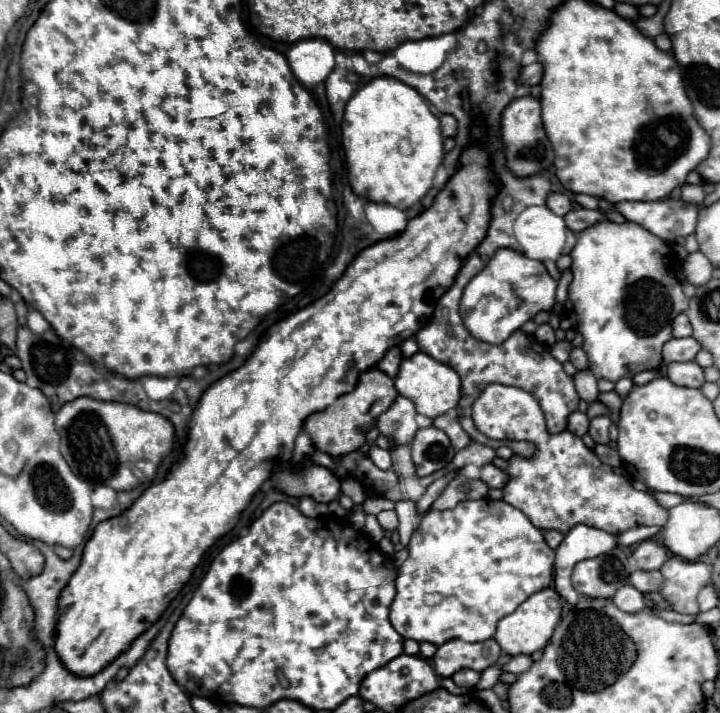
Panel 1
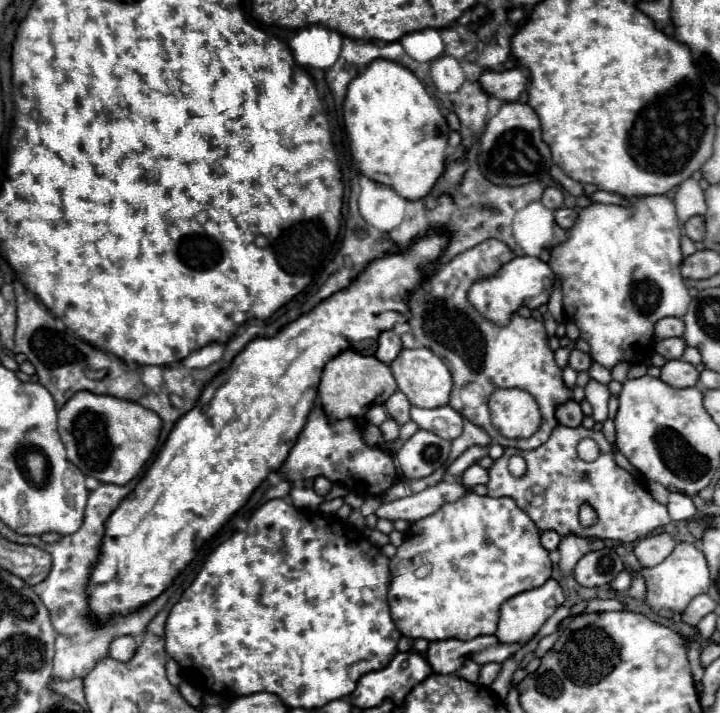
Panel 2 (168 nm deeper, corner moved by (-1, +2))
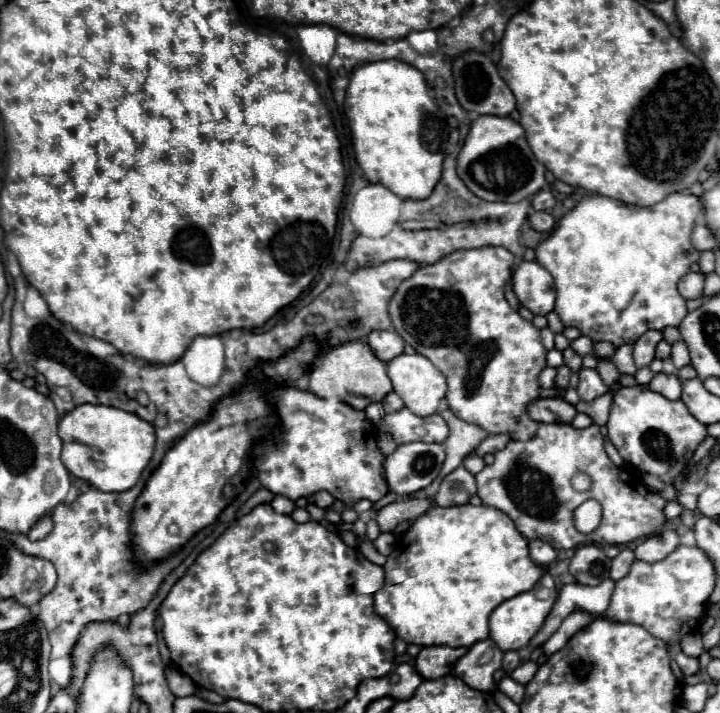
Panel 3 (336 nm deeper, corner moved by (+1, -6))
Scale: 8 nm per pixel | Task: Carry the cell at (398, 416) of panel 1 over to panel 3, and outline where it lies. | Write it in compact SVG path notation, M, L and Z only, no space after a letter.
M389 392L383 398L383 408L385 408L385 412L397 412L397 410L403 408L403 400L395 392Z

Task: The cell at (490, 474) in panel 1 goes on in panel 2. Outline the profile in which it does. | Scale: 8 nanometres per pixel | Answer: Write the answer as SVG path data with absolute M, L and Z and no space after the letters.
M473 464L471 468L467 468L467 472L461 476L461 482L467 484L467 486L477 486L477 484L487 484L489 482L489 472L479 466L479 464Z

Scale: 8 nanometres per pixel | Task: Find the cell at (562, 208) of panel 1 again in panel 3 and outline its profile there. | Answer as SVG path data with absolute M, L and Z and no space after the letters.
M543 188L541 192L537 192L537 196L533 196L531 200L533 210L551 210L555 206L555 196L549 188Z

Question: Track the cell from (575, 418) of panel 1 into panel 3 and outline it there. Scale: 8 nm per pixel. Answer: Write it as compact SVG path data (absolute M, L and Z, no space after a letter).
M539 398L527 406L529 416L535 422L565 422L569 424L577 410L563 398Z

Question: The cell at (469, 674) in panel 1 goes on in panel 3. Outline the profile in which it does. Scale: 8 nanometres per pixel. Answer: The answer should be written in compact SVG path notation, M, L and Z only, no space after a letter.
M487 638L469 646L467 654L455 662L451 674L461 676L461 680L465 680L465 684L471 688L481 692L495 692L497 684L493 674L501 668L501 658L503 652L493 644L491 638Z

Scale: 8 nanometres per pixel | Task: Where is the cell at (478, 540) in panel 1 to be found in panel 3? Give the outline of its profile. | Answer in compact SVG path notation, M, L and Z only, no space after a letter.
M489 506L429 508L413 520L411 528L397 538L393 552L383 564L385 586L375 594L375 612L391 626L397 638L417 646L469 646L489 636L489 614L505 600L527 592L541 578L543 568L529 560L527 538L521 536L503 512Z

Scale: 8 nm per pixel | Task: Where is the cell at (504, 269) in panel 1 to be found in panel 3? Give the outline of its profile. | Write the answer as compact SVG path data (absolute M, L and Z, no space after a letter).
M521 262L513 272L513 290L519 302L533 314L549 314L553 310L553 278L537 262Z

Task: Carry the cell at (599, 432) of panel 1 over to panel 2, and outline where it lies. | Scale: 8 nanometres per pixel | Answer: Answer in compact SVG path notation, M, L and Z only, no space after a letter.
M591 380L585 386L585 396L587 396L589 404L593 406L593 420L595 422L605 422L607 420L607 404L609 404L609 398L611 398L607 386Z

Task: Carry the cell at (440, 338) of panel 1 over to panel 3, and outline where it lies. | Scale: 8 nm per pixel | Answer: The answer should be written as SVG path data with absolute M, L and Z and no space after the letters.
M483 246L483 248L469 248L469 250L455 250L447 256L443 256L439 262L435 264L425 264L425 266L419 266L419 270L401 282L401 286L397 288L397 292L393 294L391 302L389 302L389 316L393 320L393 326L395 326L395 332L409 344L413 346L419 354L427 356L447 378L447 404L451 408L451 412L465 420L465 422L473 422L481 428L485 428L489 434L497 434L497 432L513 432L513 440L529 440L529 436L533 436L533 432L537 432L537 422L529 418L527 414L527 406L539 398L539 382L537 382L537 376L539 372L547 366L545 362L545 346L541 344L541 338L539 338L539 330L525 318L519 316L517 310L513 310L509 306L509 302L505 300L505 280L511 278L511 268L515 268L517 264L517 258L505 250L505 248L495 248L495 246Z

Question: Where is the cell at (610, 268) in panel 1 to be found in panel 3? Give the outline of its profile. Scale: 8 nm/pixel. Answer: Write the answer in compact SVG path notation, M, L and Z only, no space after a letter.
M687 192L669 194L655 206L629 206L615 198L589 194L567 212L553 232L535 248L537 262L549 270L555 280L555 314L565 326L575 326L593 342L605 340L615 346L635 342L647 330L679 326L687 316L685 300L677 292L677 282L699 262L701 252L691 244L691 232L701 212L699 200Z

